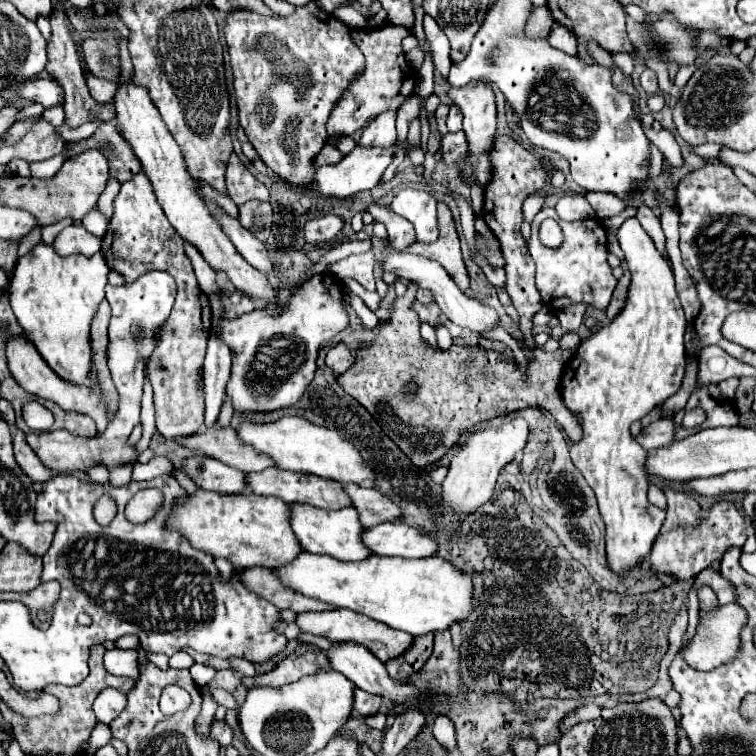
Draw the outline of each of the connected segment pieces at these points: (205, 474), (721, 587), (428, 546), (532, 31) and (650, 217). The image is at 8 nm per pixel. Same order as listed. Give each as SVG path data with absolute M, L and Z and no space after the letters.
M195 455L183 461L183 469L205 491L215 491L221 495L239 495L247 491L247 473L225 467L217 459Z
M705 569L705 571L701 571L701 573L697 575L695 583L697 583L697 585L701 585L701 583L709 583L709 586L717 596L719 607L722 607L727 603L735 602L735 591L733 591L731 583L723 579L723 577L719 575L719 571Z
M381 523L379 527L365 529L363 543L375 553L375 555L387 555L387 557L431 557L437 553L437 543L429 537L419 533L415 527L399 523Z
M543 5L543 7L533 7L531 9L531 19L527 21L527 35L531 35L531 39L535 37L543 37L551 31L553 27L553 17L549 13L549 9Z
M645 205L639 207L639 221L641 225L645 227L647 235L653 239L657 251L663 255L663 259L667 259L667 247L665 247L665 235L663 235L663 229L661 229L661 223L659 219L653 215L653 211Z

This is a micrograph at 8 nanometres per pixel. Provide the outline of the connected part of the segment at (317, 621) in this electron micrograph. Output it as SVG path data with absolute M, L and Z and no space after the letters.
M335 609L335 611L311 611L311 613L299 613L295 623L301 627L301 631L311 633L311 635L321 635L331 639L333 643L341 643L341 641L351 641L351 643L359 643L363 647L367 647L379 661L387 663L389 659L395 659L399 655L403 655L403 651L407 651L413 643L413 635L407 635L403 631L395 631L391 627L387 627L385 623L367 619L367 615L359 615L355 611L347 611L347 609Z

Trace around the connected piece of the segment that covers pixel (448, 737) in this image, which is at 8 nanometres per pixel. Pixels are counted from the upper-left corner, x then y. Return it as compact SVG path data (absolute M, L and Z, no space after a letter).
M437 715L435 717L433 735L437 737L437 741L443 743L447 753L455 751L455 731L453 731L453 723L451 723L449 717L445 717L445 715Z

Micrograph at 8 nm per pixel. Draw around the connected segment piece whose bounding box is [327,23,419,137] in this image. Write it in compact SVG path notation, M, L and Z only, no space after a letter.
M387 23L385 27L375 29L373 33L363 33L359 29L351 31L351 37L353 37L355 45L365 55L367 69L361 77L357 77L351 83L351 87L343 93L343 99L339 101L339 105L333 109L333 113L327 121L329 137L353 135L357 129L365 127L367 121L375 119L379 113L383 113L387 109L397 111L415 93L415 85L417 85L419 75L405 61L405 55L401 51L401 41L407 35L409 35L409 29L399 27L399 25L391 25L391 23Z

